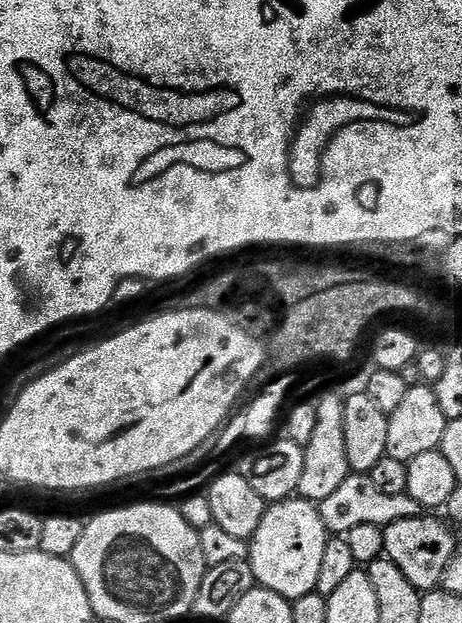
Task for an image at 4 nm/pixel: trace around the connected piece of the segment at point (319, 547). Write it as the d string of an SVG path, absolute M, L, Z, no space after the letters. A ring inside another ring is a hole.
M299 497L271 504L248 548L248 564L252 566L257 584L289 601L306 597L306 593L315 591L318 585L318 572L329 538L317 504Z

